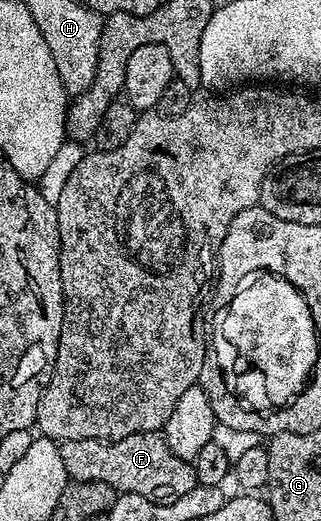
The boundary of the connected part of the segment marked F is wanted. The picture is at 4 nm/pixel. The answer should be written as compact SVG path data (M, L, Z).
M160 431L126 435L126 439L117 441L70 439L59 442L59 446L62 463L71 480L110 483L117 494L133 493L151 501L173 501L189 493L197 484L191 461L178 459Z

